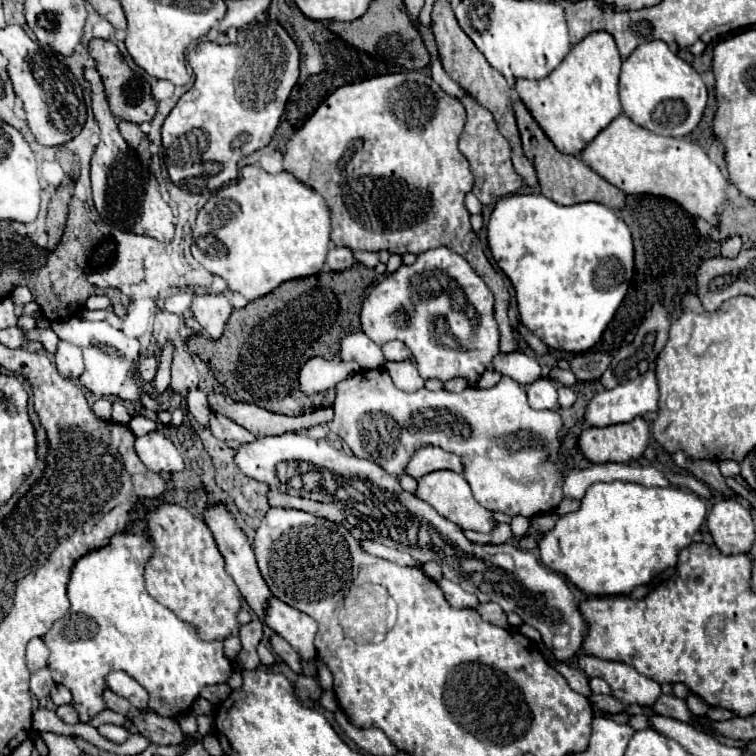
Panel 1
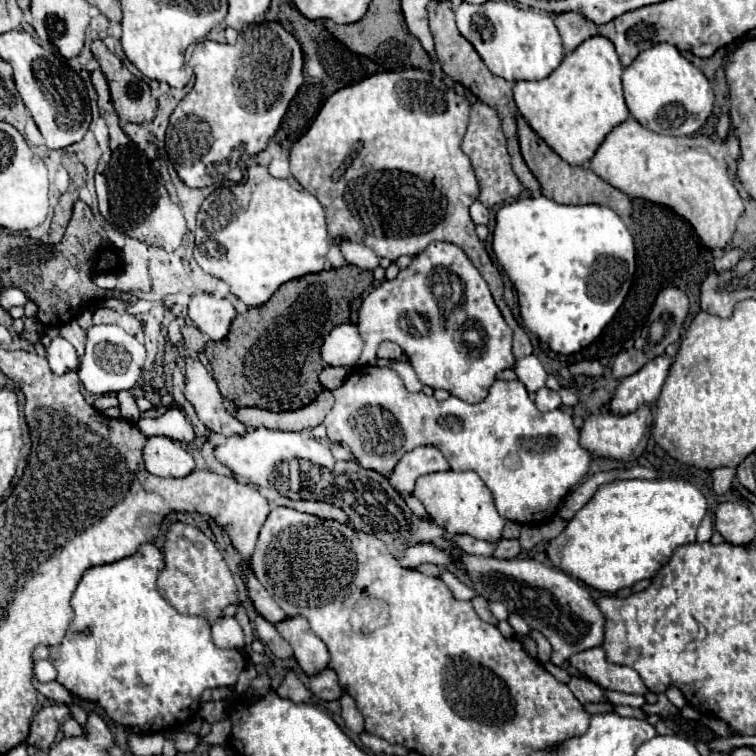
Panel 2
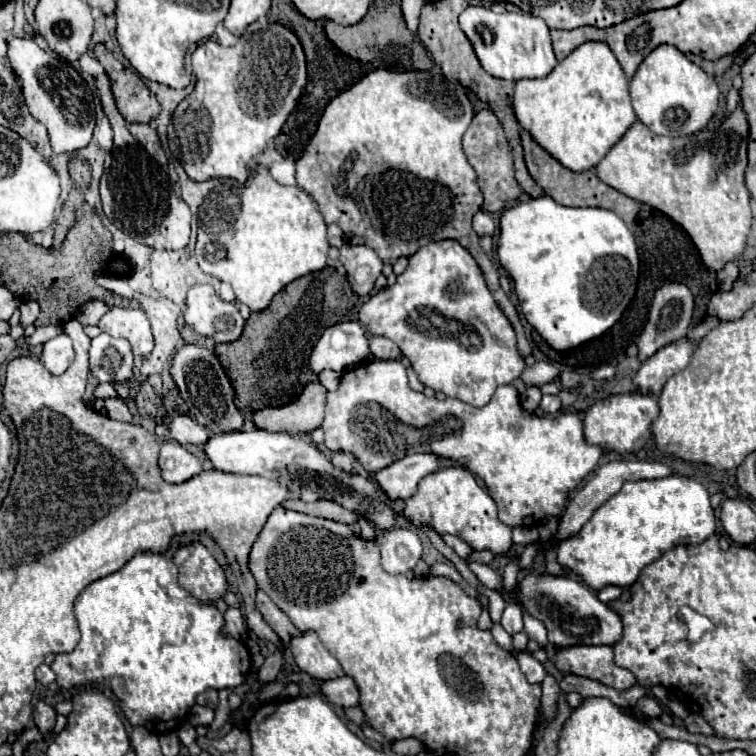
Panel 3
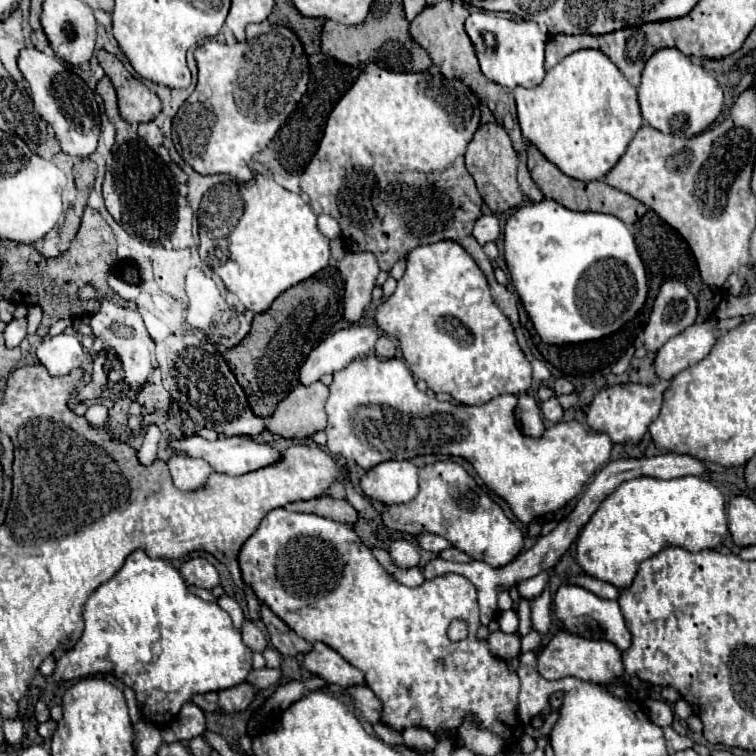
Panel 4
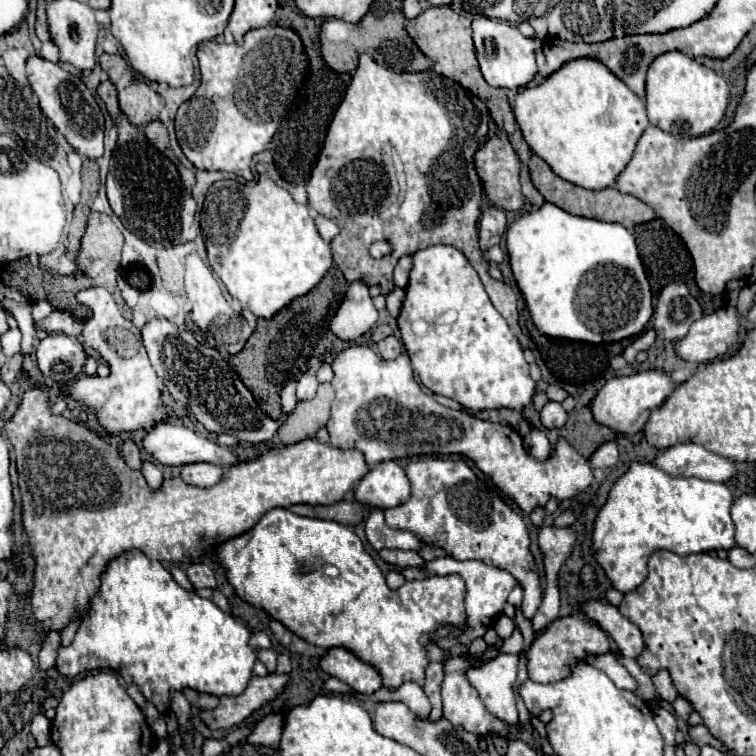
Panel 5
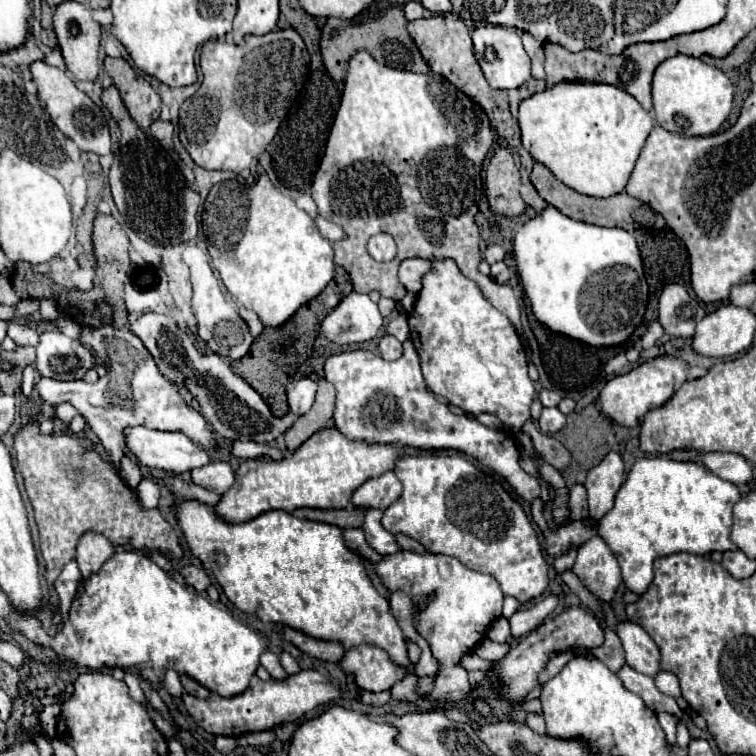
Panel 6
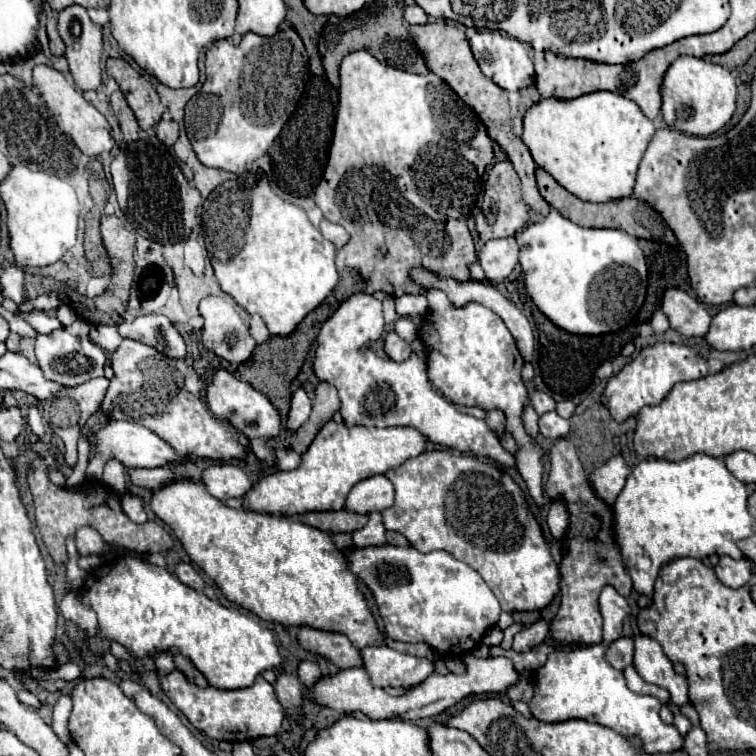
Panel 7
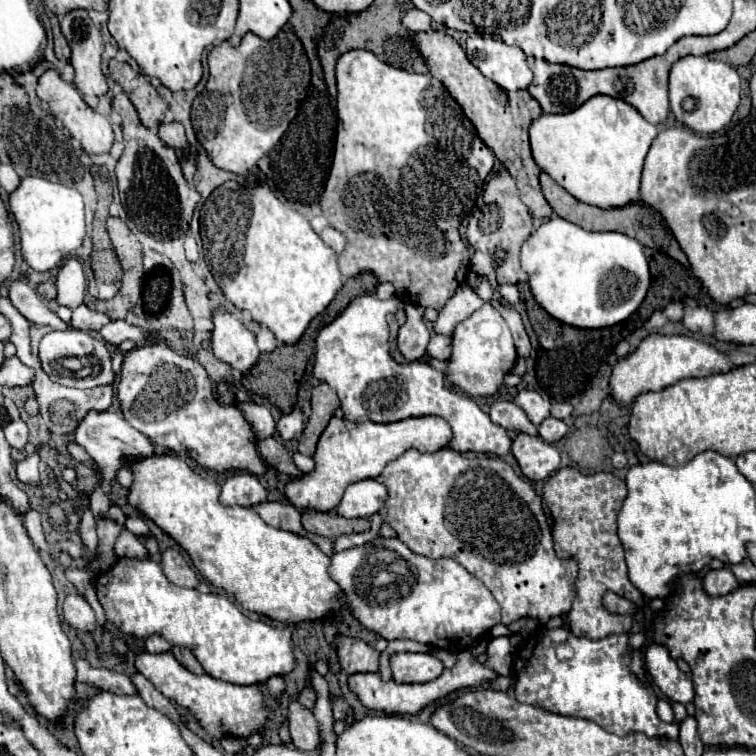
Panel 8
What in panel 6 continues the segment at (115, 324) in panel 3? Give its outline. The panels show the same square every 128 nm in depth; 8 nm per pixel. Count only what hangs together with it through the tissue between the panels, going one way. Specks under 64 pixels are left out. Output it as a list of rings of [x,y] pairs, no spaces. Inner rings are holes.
[[[98,300],[98,308],[102,316],[102,326],[84,328],[80,342],[84,342],[84,346],[90,348],[102,360],[108,374],[94,384],[86,384],[84,380],[60,382],[42,378],[36,386],[42,400],[48,404],[70,402],[86,418],[94,434],[100,438],[104,450],[108,452],[108,460],[118,470],[120,460],[126,454],[124,431],[132,426],[144,426],[166,432],[178,430],[184,432],[190,440],[202,444],[206,450],[214,448],[214,436],[210,432],[208,422],[204,420],[202,414],[198,414],[194,408],[182,402],[176,386],[170,384],[158,372],[158,366],[154,364],[142,340],[126,328],[116,328],[112,324],[106,324],[106,316],[112,316],[112,306],[106,300]]]

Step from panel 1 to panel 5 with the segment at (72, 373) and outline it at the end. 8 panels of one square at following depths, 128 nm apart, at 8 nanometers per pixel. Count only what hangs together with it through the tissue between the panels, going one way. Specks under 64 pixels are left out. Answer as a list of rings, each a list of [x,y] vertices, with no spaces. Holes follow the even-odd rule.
[[[48,334],[36,348],[38,368],[48,382],[68,382],[80,376],[86,352],[78,338],[68,334]]]

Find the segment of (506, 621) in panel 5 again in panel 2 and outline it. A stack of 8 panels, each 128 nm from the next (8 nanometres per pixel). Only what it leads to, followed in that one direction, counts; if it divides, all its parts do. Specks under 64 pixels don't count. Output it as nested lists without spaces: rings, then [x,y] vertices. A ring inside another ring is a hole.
[[[510,614],[508,622],[510,622],[510,626],[514,628],[514,632],[516,632],[516,634],[520,634],[520,636],[528,636],[528,634],[530,634],[530,628],[528,628],[528,624],[526,624],[526,622],[524,622],[520,616],[516,616],[516,614]]]

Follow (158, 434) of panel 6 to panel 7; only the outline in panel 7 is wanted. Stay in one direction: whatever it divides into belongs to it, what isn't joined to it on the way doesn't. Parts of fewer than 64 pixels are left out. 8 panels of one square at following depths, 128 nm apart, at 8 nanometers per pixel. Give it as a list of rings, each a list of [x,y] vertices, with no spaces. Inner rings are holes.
[[[108,420],[100,426],[94,426],[92,430],[94,430],[96,446],[94,446],[94,458],[90,460],[86,470],[86,476],[92,480],[102,478],[104,464],[110,458],[118,458],[128,468],[160,468],[178,460],[178,452],[166,440],[162,440],[158,434],[144,428],[142,424],[126,422],[126,420]]]

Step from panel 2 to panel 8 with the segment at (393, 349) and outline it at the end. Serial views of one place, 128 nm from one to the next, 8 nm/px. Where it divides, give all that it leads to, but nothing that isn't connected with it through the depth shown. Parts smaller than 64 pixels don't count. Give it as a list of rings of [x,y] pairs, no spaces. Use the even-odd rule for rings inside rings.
[[[408,306],[406,324],[398,330],[398,350],[406,360],[420,360],[426,354],[430,328],[424,322],[422,306]]]

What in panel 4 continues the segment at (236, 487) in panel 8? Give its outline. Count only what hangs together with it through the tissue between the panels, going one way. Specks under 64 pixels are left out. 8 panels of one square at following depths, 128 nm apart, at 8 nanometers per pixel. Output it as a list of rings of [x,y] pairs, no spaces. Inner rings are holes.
[[[174,454],[168,460],[170,476],[176,488],[180,490],[196,490],[206,478],[212,474],[212,466],[202,458],[190,458],[186,454]]]

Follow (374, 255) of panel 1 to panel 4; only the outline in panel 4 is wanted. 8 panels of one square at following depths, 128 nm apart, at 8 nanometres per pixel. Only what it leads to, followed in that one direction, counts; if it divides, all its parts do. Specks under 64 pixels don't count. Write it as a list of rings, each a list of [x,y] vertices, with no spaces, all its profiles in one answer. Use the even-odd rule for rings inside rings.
[[[348,252],[338,262],[338,270],[346,284],[344,314],[364,314],[380,272],[376,256],[372,252]]]

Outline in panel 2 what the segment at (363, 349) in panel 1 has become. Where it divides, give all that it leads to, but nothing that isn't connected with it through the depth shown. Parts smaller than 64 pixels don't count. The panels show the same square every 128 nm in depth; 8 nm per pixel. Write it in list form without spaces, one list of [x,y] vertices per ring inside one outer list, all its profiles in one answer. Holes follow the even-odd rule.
[[[354,324],[336,326],[322,344],[322,360],[330,366],[354,366],[360,358],[364,342]]]

